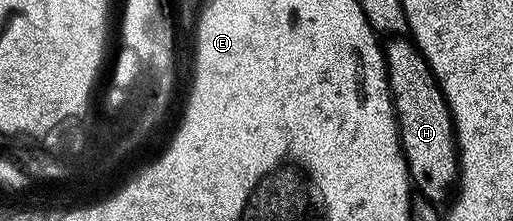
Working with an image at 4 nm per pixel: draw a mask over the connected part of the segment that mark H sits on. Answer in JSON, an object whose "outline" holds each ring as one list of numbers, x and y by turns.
{"outline":[[393,36,384,43,385,71,389,73,389,95,393,97,393,111,397,114,397,134,401,138,401,150,405,154,405,167,409,170,409,181,416,193,422,194,428,202,448,203,451,191,459,182,457,161,457,133,453,130,453,117,447,100,431,72,427,60,421,54,417,43,405,36]]}

